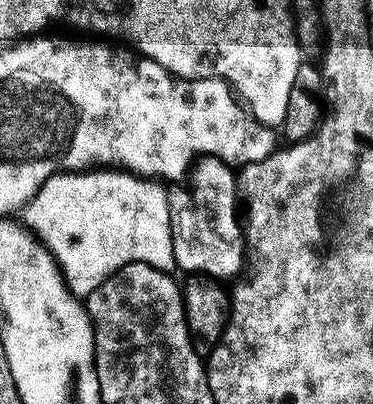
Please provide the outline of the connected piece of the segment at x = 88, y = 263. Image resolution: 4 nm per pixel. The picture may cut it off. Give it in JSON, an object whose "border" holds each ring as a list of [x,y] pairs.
{"border":[[[94,168],[86,172],[66,172],[52,174],[47,179],[46,184],[36,192],[35,197],[22,207],[21,215],[27,223],[26,229],[33,232],[34,237],[49,251],[52,258],[58,263],[63,274],[63,280],[67,283],[68,290],[78,299],[86,299],[87,295],[93,292],[93,288],[97,288],[102,284],[114,270],[120,270],[125,264],[130,262],[144,262],[158,270],[166,270],[168,272],[176,269],[175,253],[173,252],[173,240],[171,239],[171,213],[169,212],[169,204],[167,203],[168,191],[162,190],[158,181],[150,178],[144,178],[138,174],[124,172],[119,168]]]}

